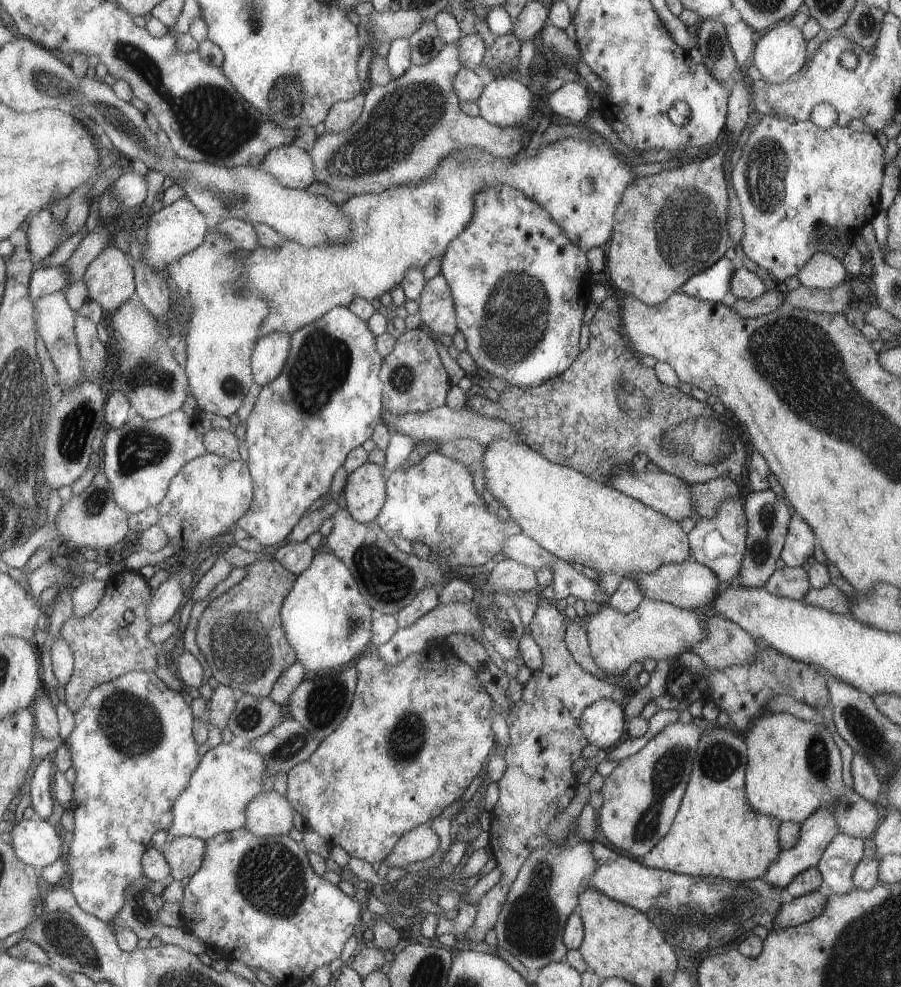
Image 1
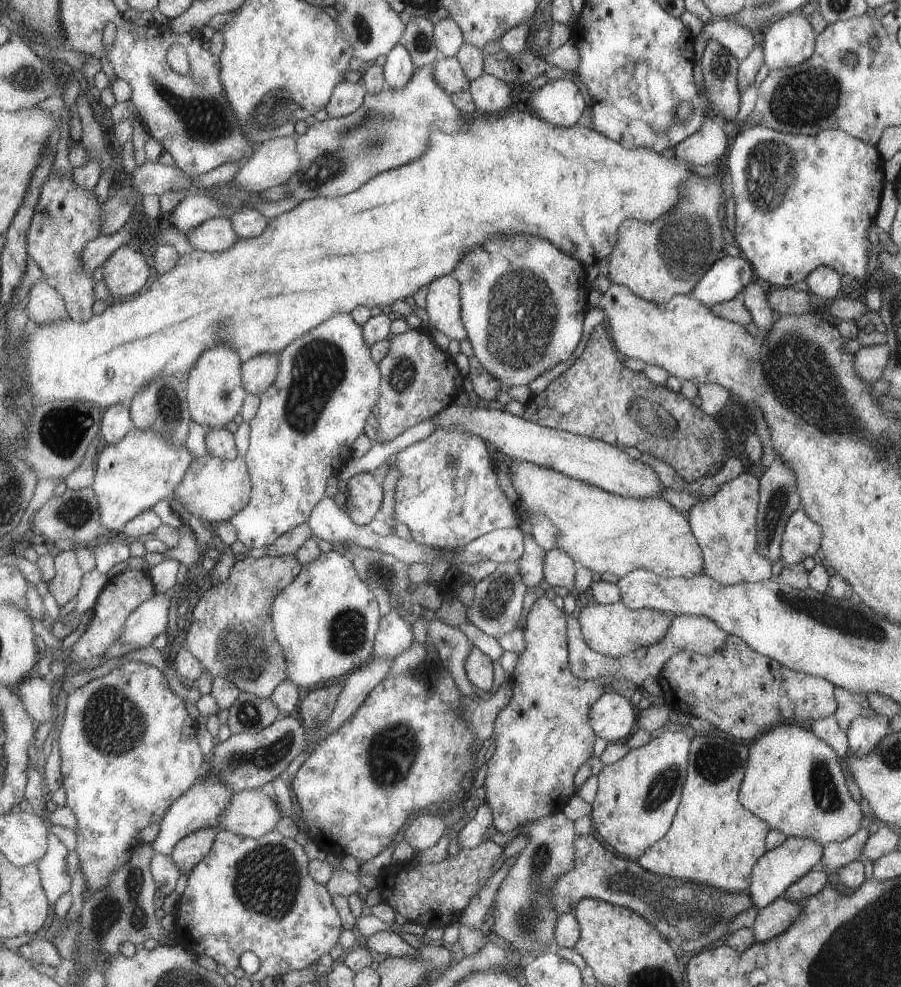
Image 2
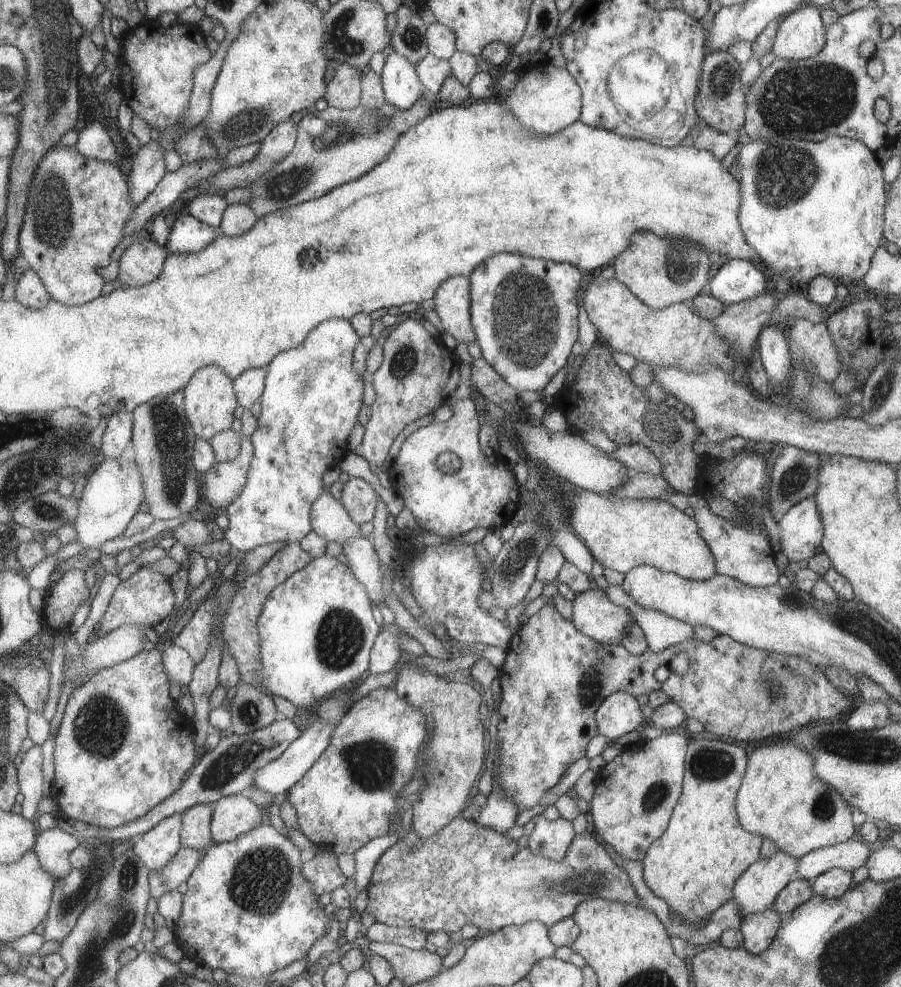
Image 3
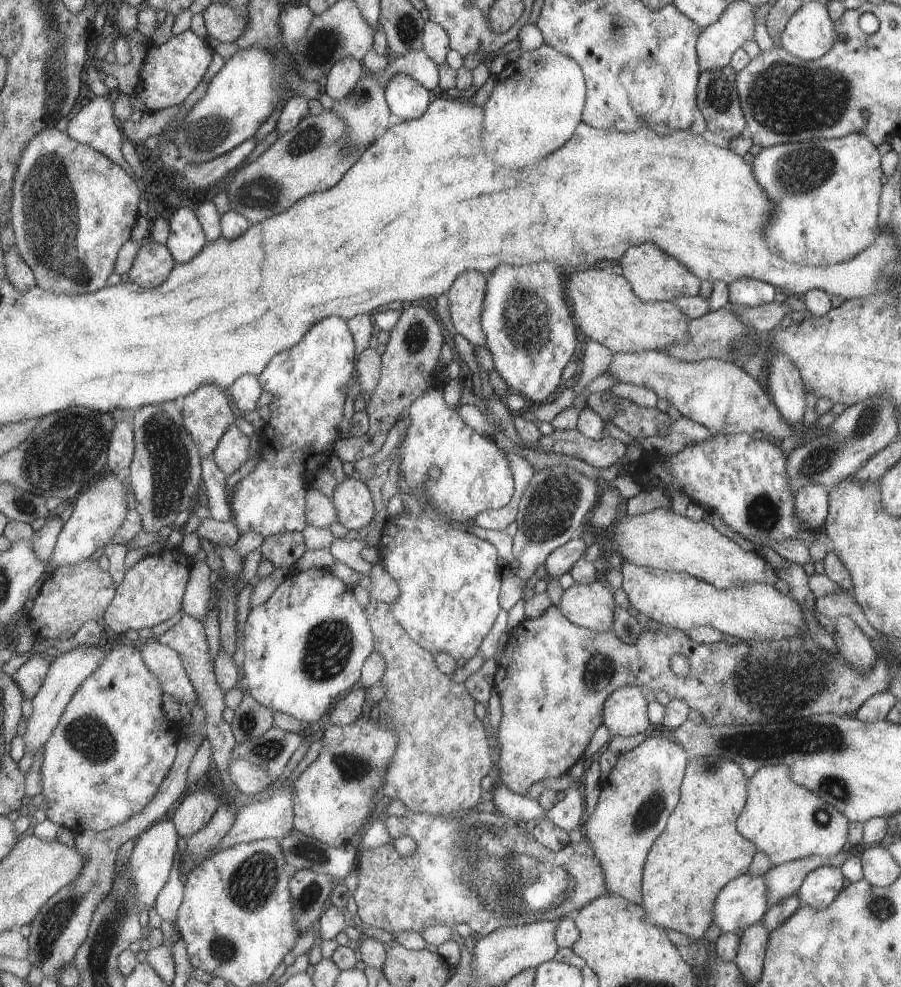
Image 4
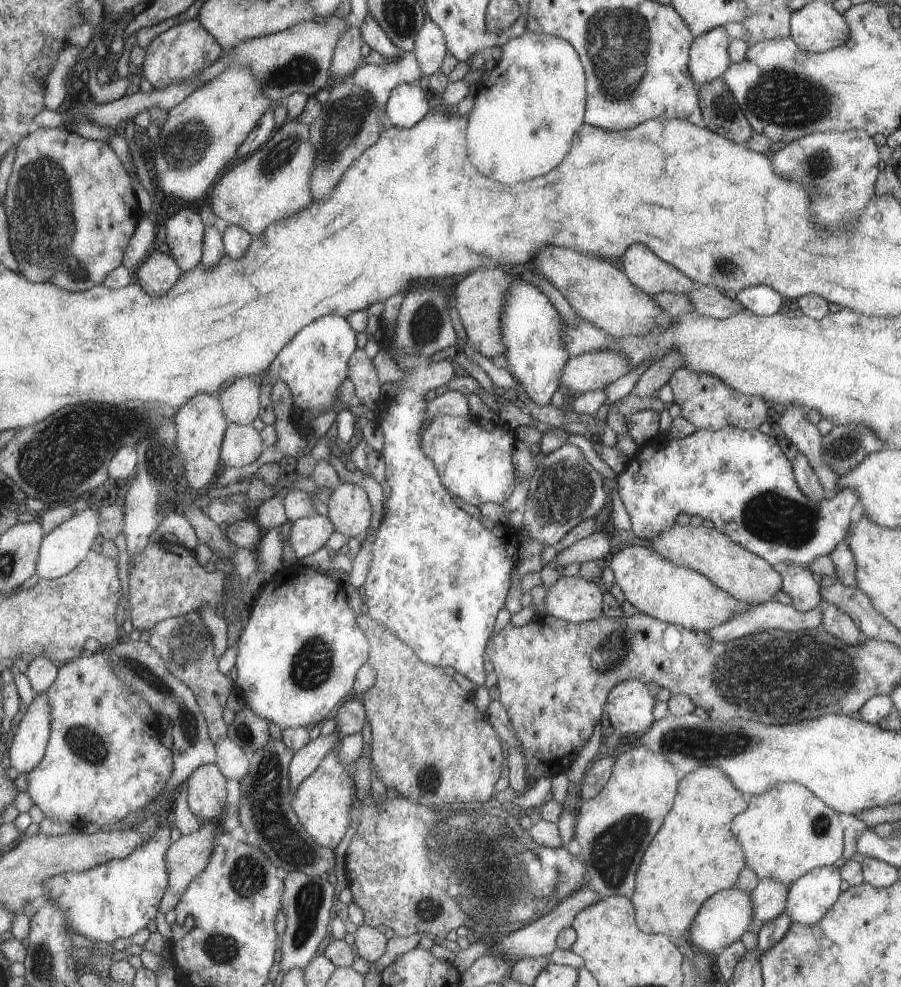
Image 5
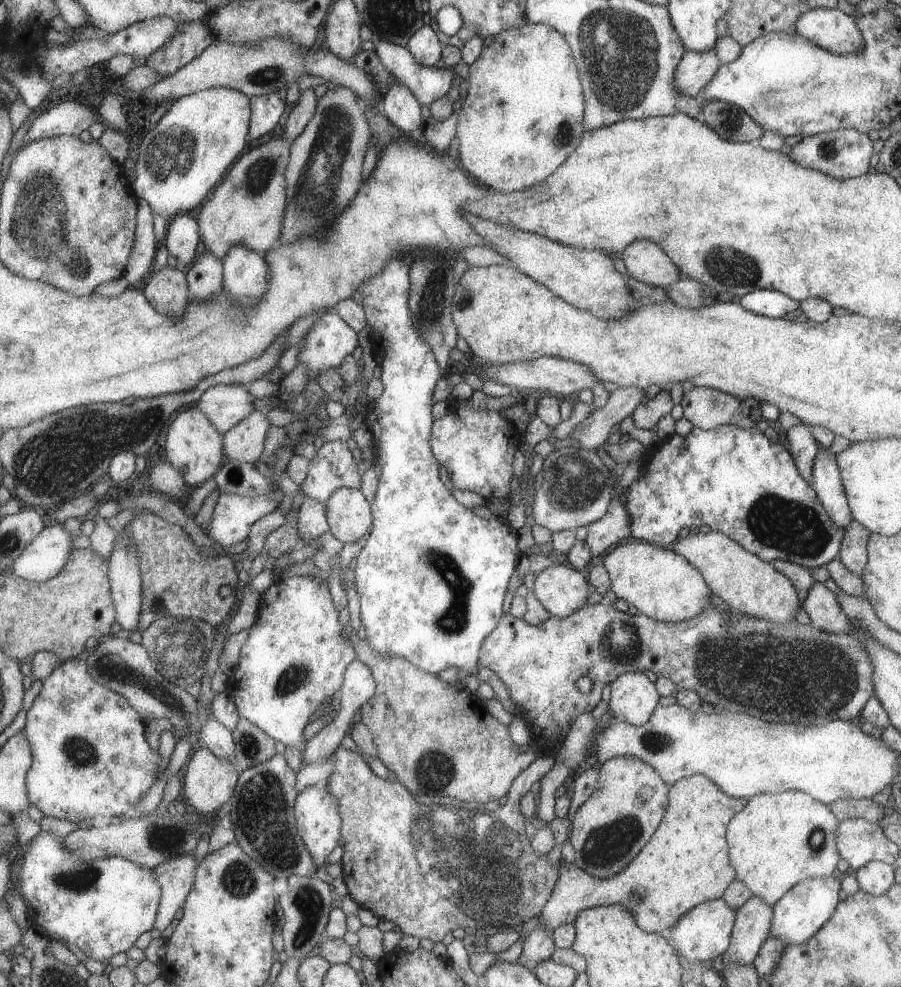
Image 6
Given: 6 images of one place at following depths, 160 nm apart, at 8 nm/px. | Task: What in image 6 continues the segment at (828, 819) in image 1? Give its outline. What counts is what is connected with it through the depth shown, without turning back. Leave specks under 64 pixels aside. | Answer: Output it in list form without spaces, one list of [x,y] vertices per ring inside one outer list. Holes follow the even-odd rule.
[[[722,897],[711,899],[688,910],[670,928],[670,935],[679,952],[687,960],[687,966],[695,967],[703,960],[711,960],[722,955],[729,946],[729,935],[734,925],[736,910],[730,907]]]

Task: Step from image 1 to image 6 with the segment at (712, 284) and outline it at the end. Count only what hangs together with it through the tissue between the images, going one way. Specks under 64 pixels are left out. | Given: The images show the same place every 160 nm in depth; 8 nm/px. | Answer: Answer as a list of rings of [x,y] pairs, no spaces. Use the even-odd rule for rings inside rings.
[[[753,289],[740,297],[740,305],[752,313],[771,318],[781,318],[787,312],[798,313],[800,302],[773,289]]]

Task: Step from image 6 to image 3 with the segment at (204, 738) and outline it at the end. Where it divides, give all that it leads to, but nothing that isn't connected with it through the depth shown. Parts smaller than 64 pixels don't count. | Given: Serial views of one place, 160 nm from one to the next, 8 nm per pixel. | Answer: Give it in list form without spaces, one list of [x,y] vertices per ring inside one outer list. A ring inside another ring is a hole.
[[[315,720],[305,728],[300,735],[285,748],[285,750],[271,762],[265,763],[263,768],[255,771],[252,787],[257,791],[264,791],[273,794],[286,794],[308,770],[309,767],[321,756],[321,753],[328,747],[329,739],[337,721]]]

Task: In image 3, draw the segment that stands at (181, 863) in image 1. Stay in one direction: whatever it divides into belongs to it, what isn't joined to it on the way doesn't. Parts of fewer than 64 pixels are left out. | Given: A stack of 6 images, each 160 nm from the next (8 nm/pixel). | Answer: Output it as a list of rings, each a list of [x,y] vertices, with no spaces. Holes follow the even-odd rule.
[[[193,805],[181,813],[181,848],[201,851],[213,844],[213,834],[210,832],[210,818],[213,805]]]

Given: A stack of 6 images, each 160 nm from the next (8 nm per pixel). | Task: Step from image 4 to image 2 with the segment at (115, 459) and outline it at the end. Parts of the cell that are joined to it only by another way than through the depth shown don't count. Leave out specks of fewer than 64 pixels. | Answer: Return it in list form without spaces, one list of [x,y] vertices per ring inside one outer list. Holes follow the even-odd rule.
[[[117,403],[106,408],[100,434],[107,443],[119,442],[133,428],[135,426],[129,404]]]

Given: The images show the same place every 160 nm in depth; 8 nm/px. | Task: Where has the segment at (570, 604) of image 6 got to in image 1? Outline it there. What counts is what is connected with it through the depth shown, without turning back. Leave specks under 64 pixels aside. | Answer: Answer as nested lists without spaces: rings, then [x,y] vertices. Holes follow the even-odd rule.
[[[643,597],[637,608],[627,614],[621,614],[607,604],[601,605],[597,614],[588,616],[583,625],[586,630],[591,658],[599,670],[603,671],[605,675],[623,677],[625,670],[632,662],[643,660],[643,658],[652,658],[656,662],[660,659],[670,660],[682,652],[690,650],[691,645],[697,645],[706,637],[706,627],[703,626],[704,615],[705,613],[702,611],[682,609],[663,601],[654,601]]]

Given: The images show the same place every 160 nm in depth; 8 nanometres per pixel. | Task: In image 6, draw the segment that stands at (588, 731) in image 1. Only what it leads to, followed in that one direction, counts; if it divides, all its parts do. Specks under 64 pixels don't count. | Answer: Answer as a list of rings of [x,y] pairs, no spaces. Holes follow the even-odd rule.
[[[641,671],[620,674],[609,686],[607,716],[633,726],[649,720],[657,704],[657,692]]]

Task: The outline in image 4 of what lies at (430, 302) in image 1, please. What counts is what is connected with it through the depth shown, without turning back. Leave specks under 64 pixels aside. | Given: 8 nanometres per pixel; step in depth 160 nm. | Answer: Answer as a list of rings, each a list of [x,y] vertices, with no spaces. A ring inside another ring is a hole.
[[[467,272],[458,274],[458,278],[446,290],[445,295],[448,300],[449,316],[455,332],[461,334],[467,342],[474,347],[483,347],[486,344],[485,332],[481,327],[481,314],[486,292],[487,276],[479,272]]]

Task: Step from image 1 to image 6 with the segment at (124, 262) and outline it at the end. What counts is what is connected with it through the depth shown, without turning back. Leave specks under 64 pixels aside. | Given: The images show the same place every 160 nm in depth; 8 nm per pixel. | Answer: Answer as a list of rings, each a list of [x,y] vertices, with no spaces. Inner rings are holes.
[[[167,265],[146,277],[141,289],[156,311],[170,317],[182,317],[189,302],[186,273]]]

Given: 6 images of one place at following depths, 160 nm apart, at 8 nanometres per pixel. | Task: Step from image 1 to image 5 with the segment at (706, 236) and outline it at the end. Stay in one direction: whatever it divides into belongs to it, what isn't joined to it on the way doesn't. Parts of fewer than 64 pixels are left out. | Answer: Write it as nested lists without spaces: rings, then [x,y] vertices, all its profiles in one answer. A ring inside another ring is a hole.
[[[629,246],[620,259],[630,282],[651,297],[657,293],[689,294],[698,287],[671,263],[663,262],[648,246]]]

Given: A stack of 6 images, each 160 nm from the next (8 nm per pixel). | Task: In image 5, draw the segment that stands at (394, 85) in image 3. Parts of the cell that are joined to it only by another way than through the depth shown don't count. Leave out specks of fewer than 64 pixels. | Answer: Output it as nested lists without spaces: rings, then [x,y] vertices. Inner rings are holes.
[[[421,83],[394,86],[384,106],[388,124],[406,129],[421,121],[430,108],[424,91],[425,86]]]

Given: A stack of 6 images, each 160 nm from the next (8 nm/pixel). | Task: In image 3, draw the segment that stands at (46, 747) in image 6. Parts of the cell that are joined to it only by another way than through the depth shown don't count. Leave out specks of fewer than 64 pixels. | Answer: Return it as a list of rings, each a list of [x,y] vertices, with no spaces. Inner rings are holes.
[[[157,650],[141,651],[133,658],[113,665],[112,667],[101,669],[95,673],[86,683],[74,689],[65,706],[65,712],[61,725],[57,730],[54,750],[55,775],[54,783],[51,786],[51,796],[57,802],[60,811],[69,818],[92,824],[99,828],[119,828],[123,824],[129,824],[143,816],[148,810],[154,808],[161,801],[165,801],[169,794],[173,794],[183,780],[183,774],[193,766],[195,762],[196,746],[191,742],[191,726],[187,718],[179,716],[175,712],[175,702],[167,694],[167,673],[162,665],[162,654]]]

